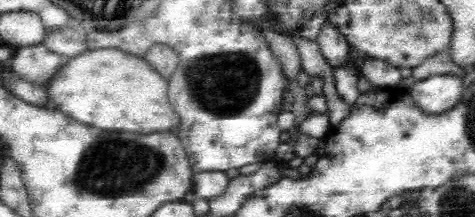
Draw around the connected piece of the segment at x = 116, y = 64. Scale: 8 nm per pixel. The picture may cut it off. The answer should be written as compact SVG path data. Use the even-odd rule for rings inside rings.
M108 48L91 49L76 56L74 60L74 62L68 61L67 67L60 76L48 86L55 109L62 110L82 123L94 125L98 129L108 129L108 131L126 131L136 135L177 133L176 127L181 124L181 117L169 103L167 96L169 80L155 71L143 58L124 53L119 49Z

